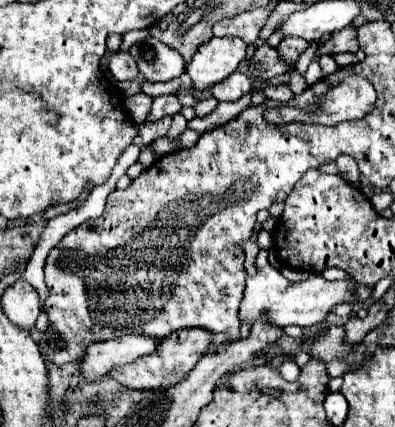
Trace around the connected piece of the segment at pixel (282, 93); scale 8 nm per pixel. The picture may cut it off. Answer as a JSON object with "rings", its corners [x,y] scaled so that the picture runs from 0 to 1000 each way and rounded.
{"rings":[[[678,197],[678,206],[668,206],[668,220],[673,220],[673,230],[704,234],[704,239],[714,239],[714,244],[724,244],[724,239],[744,225],[729,197],[704,197],[704,201]]]}

